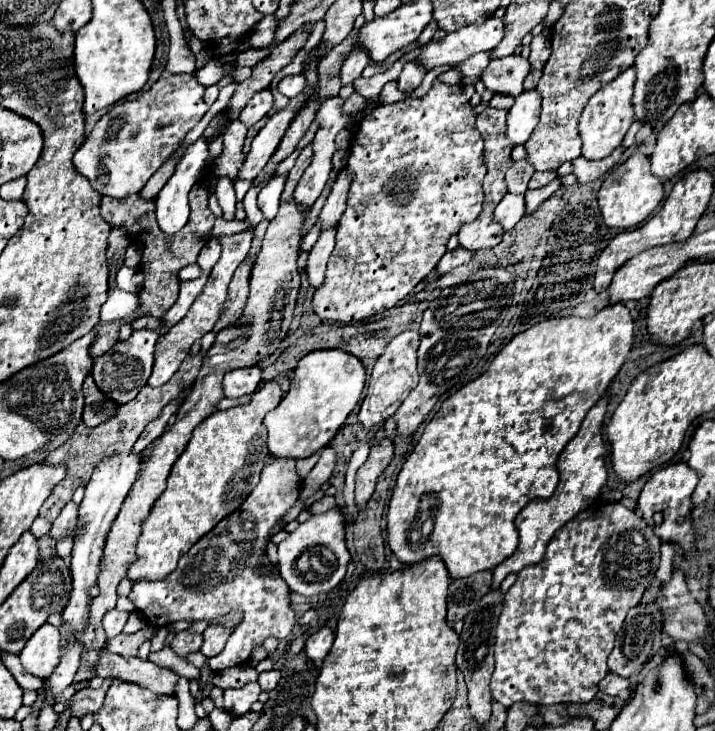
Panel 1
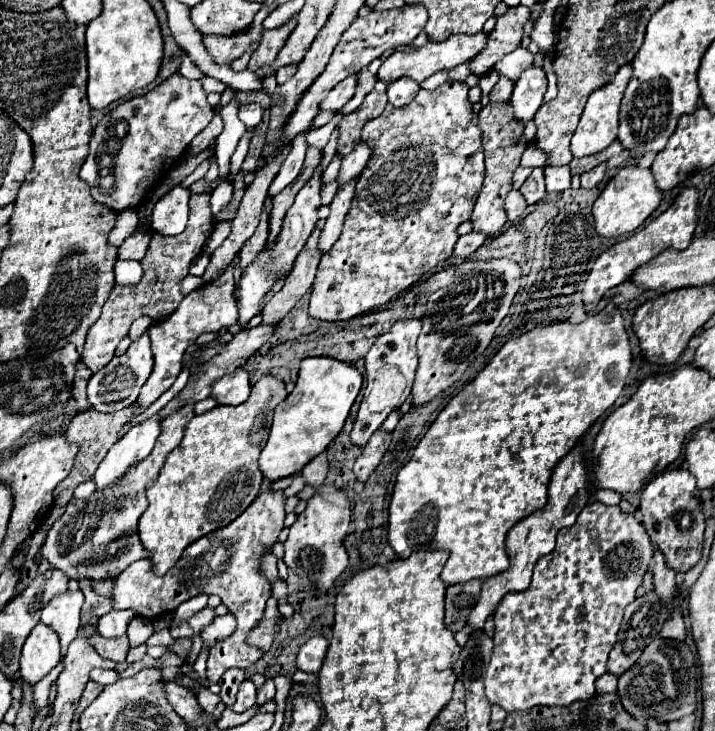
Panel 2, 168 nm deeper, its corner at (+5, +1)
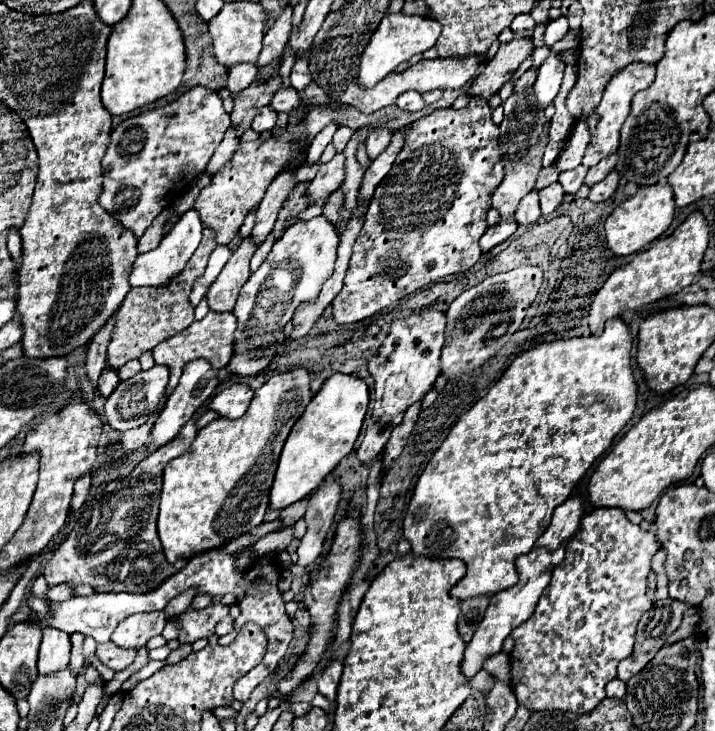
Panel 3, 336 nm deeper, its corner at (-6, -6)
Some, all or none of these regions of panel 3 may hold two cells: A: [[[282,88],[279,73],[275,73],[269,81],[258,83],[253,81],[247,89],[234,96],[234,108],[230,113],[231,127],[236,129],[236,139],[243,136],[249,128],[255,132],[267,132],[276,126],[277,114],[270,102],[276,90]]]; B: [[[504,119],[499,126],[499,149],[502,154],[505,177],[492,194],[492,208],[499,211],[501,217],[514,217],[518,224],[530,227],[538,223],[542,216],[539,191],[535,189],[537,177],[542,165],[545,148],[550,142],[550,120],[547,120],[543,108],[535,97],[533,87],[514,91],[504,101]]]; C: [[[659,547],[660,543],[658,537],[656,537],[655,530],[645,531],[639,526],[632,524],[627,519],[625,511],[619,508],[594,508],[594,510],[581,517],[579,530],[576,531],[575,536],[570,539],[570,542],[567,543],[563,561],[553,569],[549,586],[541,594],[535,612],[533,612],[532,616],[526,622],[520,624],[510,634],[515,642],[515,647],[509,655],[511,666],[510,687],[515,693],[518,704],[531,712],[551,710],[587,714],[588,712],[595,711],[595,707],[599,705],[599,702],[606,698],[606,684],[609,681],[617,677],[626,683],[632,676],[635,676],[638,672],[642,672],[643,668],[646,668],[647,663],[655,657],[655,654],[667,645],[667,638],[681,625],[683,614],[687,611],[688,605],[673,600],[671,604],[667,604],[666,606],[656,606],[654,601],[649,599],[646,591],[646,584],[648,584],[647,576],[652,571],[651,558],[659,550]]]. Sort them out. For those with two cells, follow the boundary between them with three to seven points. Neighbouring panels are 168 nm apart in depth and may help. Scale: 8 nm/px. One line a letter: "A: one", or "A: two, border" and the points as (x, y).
A: two, border (269, 105), (265, 105), (254, 116), (251, 127)
B: two, border (534, 189), (531, 189), (520, 200), (515, 208), (514, 216)
C: two, border (654, 603), (638, 619), (632, 651), (617, 665), (617, 676)

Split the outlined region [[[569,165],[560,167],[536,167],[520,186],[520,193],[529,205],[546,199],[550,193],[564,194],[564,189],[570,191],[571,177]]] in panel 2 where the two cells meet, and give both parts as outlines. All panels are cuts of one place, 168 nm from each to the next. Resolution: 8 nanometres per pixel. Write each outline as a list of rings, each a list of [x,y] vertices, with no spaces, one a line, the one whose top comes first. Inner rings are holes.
[[[569,165],[560,167],[544,167],[545,171],[545,193],[564,194],[564,189],[570,191],[570,180],[573,175],[570,173]]]
[[[544,167],[533,168],[532,173],[524,180],[519,190],[528,206],[536,204],[542,199],[546,199]]]

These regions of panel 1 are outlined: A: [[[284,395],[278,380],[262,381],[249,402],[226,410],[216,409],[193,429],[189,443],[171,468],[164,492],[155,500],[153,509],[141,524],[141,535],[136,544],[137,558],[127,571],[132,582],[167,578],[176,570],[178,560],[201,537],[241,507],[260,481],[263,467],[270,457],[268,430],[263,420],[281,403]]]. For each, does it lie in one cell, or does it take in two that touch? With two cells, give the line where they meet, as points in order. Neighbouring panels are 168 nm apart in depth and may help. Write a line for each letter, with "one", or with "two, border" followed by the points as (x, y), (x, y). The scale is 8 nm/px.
A: one

